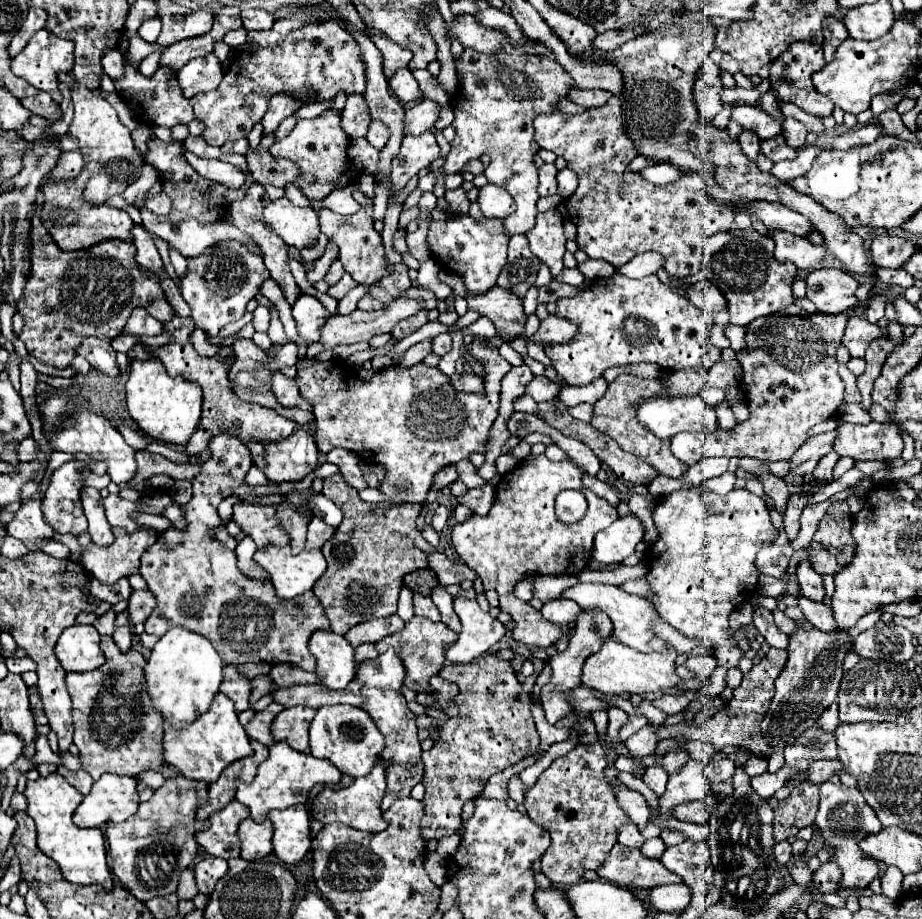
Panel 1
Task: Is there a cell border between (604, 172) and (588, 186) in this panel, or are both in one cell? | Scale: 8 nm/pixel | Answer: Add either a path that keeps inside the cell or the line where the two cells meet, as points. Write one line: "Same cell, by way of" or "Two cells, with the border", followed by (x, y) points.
Same cell, by way of (592, 174)

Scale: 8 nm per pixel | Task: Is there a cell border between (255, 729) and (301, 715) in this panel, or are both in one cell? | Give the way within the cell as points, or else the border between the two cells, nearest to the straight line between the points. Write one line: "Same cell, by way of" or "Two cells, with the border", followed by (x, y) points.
Two cells, with the border (274, 741), (271, 725), (275, 717), (286, 708)

